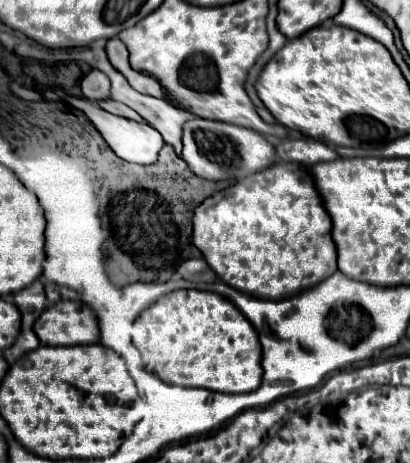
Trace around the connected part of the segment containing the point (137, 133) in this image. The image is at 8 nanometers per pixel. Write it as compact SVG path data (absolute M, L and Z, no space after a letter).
M67 98L67 102L71 106L75 106L75 108L79 108L93 122L93 126L105 138L105 142L125 162L135 162L135 164L153 164L153 162L157 162L157 154L159 154L159 150L163 148L165 142L163 142L163 136L155 128L151 128L147 124L139 124L139 122L127 120L127 118L121 118L121 116L113 116L113 114L101 110L97 102L89 102L85 98Z

